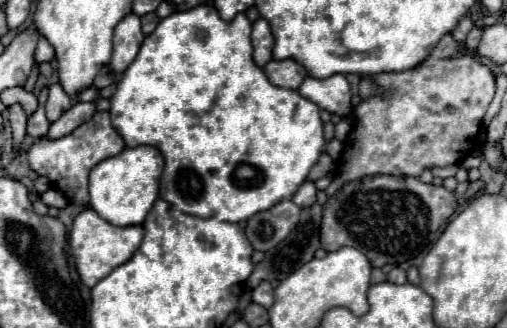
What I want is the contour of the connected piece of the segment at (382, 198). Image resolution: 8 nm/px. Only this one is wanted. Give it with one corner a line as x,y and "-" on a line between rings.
372,175
350,181
324,205
320,247
324,251
334,251
346,245
354,247
368,257
372,267
382,267
386,263
402,265
420,253
430,251
456,205
454,191
426,185
416,177

